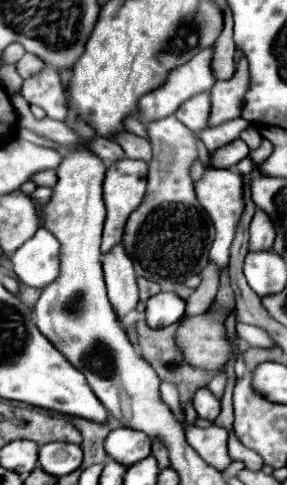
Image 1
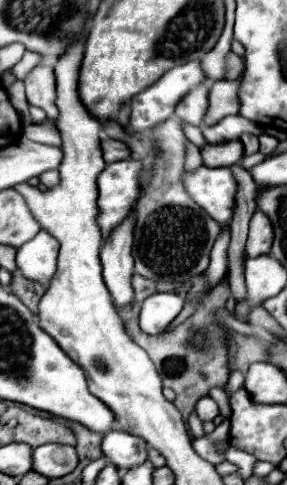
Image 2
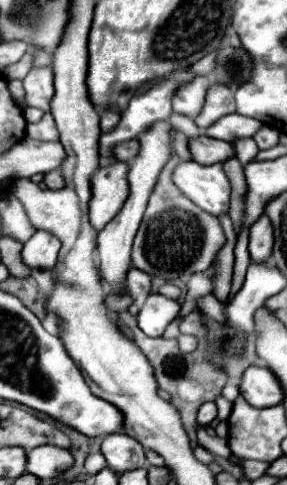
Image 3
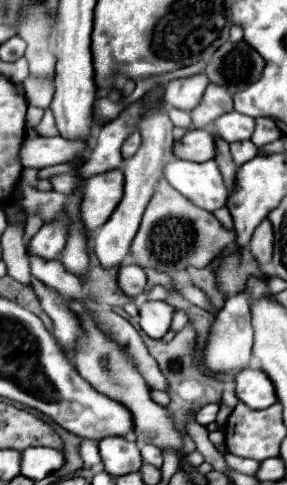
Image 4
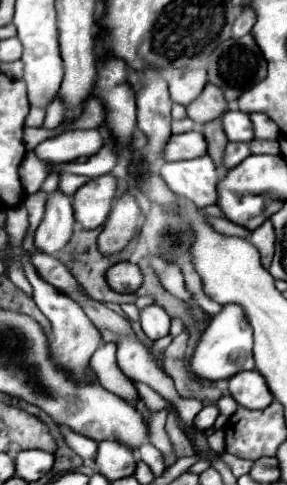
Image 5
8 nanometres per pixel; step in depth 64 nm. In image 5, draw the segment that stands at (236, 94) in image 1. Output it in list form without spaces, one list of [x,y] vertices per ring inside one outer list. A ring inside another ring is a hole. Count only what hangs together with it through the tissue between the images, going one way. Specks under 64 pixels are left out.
[[[208,84],[204,88],[204,92],[188,106],[188,116],[194,120],[194,124],[202,126],[208,120],[216,120],[218,116],[222,116],[230,108],[232,106],[230,106],[230,102],[226,102],[220,88],[216,88],[214,84]]]

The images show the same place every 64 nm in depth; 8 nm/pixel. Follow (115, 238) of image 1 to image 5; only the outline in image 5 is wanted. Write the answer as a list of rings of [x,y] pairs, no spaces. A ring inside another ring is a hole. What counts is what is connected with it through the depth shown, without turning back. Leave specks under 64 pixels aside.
[[[104,174],[104,176],[88,180],[74,194],[76,222],[86,230],[94,230],[102,226],[112,210],[116,190],[118,190],[118,182],[116,182],[116,176],[112,174]]]

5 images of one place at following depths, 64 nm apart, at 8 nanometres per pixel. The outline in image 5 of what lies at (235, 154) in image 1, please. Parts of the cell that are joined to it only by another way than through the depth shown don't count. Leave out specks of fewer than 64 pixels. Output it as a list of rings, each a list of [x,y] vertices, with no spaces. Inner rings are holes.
[[[186,132],[186,134],[176,134],[170,136],[166,144],[166,160],[190,160],[206,154],[206,138],[202,132]]]

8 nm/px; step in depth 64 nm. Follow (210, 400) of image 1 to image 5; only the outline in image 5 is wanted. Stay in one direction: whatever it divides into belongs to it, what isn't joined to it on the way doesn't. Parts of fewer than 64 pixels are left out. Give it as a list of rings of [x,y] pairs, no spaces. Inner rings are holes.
[[[208,404],[208,406],[204,406],[204,408],[198,412],[194,424],[196,424],[196,428],[200,428],[200,430],[208,430],[208,428],[214,426],[216,416],[218,416],[216,404]]]

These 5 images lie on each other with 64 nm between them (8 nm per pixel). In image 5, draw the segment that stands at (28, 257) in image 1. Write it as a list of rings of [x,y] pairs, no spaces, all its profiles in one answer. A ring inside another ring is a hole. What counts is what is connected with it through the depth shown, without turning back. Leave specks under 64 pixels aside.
[[[54,192],[46,200],[46,212],[42,224],[36,230],[34,244],[44,254],[58,254],[70,240],[75,227],[72,197]]]

